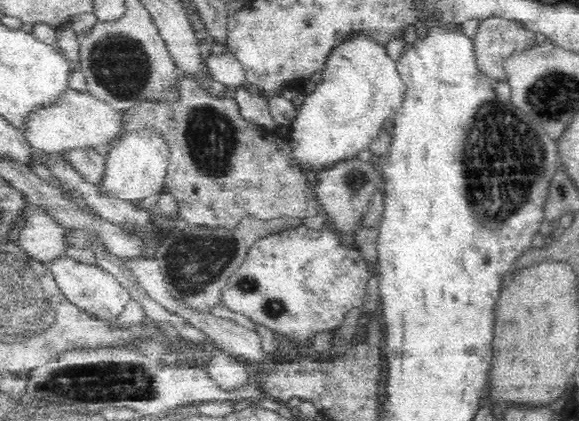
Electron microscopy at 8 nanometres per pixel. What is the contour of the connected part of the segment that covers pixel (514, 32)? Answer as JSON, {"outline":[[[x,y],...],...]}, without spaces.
{"outline":[[[491,16],[477,25],[472,39],[475,63],[485,77],[507,82],[503,63],[513,51],[523,51],[535,44],[534,32],[516,19]]]}

